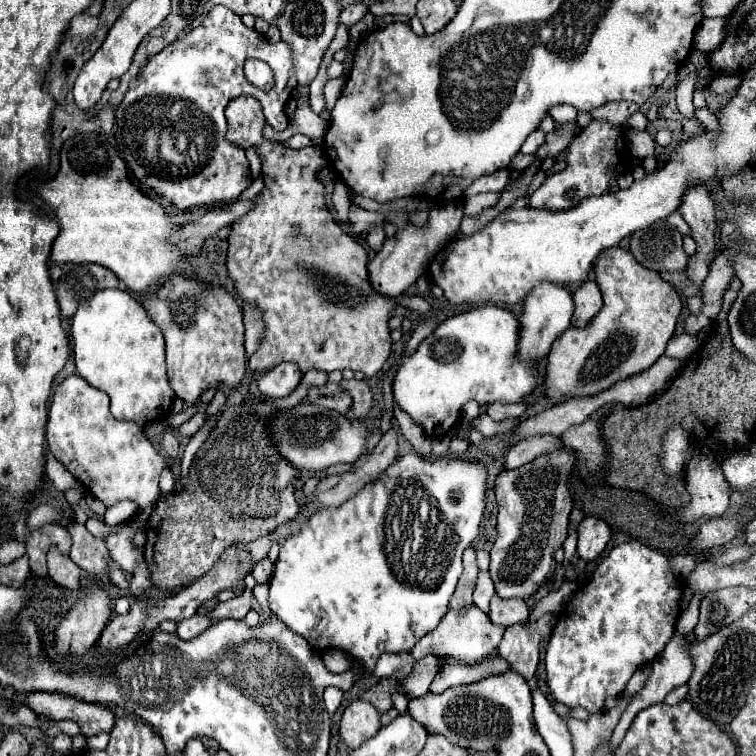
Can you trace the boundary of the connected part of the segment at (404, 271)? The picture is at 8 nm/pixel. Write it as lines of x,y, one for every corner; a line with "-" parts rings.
461,202
439,204
429,212
429,226
425,226
425,228
407,226
403,232
395,234
395,238
387,238
383,244
383,250
367,266
371,286
387,298
401,296
429,268
429,264
435,258
435,254
439,252
441,244
445,240
449,240
449,236
459,230
461,218
463,218
463,204

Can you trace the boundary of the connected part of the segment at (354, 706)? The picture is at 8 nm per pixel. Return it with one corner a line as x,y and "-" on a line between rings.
353,700
343,712
339,736
351,750
355,750
365,740
373,738
379,728
379,712
375,710
375,706
363,700

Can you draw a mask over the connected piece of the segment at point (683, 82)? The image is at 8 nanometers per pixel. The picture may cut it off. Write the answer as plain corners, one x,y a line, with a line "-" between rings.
681,72
681,78
679,78
679,84
675,86
677,90
677,108
679,112
683,112
687,118
693,118
693,90
695,90
695,84
697,84
697,74
687,74
687,72

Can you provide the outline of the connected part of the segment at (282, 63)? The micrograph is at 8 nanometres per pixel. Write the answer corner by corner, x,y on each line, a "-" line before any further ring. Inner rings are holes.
213,6
213,8
209,10
209,14
205,16
205,20
203,20
201,26
193,28
189,34
185,34
183,38
179,38
179,40
167,44
159,54
155,54
155,56
143,66
143,70
141,70
141,74
139,74
139,84
137,84
133,90
127,90
125,98
121,100
121,104
119,104
117,110
115,110
115,142
117,142
117,152
123,156
123,160
125,160
127,166
131,168
133,176
135,176
141,184
153,188
161,198
169,200
177,210
187,210
187,208
193,208
193,206
209,206
209,204
217,204
217,202
233,202
233,200
239,198
239,194
241,194
245,188
251,186
251,176
249,176
249,174
247,174
247,176
243,174
245,150
239,148
239,146
235,146
235,144
231,144
231,142
223,136
223,132
225,132
225,106
227,106
233,98
241,96
241,94
255,96
255,98
261,102
261,106
263,106
267,124
269,124
273,130
285,130
285,128
287,128
287,122
289,122
289,118
285,116
285,104
289,102
289,98
293,96
293,90
297,88
295,72
291,72
291,68
293,68
293,64
291,64
291,48
289,48
289,44
285,44
283,40
281,40
281,42
269,42
269,40
265,38
265,34
259,34
255,28
247,28
247,26
241,22
241,16
237,16
237,14
231,12
229,8
-
247,58
259,58
259,60
267,62
267,64
271,66
271,70
275,72
275,86
273,86
269,92
255,88
255,86
245,78
243,64
245,64

